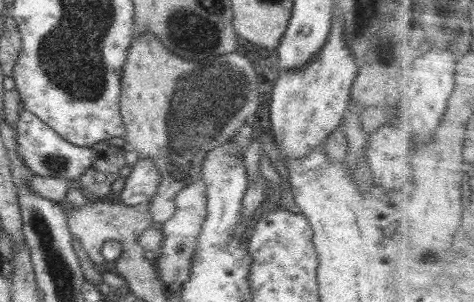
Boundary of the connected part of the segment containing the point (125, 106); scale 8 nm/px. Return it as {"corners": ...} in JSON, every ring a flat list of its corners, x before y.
{"corners":[[137,35,128,49,128,59,126,59,126,67,122,67,122,87,119,101,119,110,125,125,125,137,127,144,126,147,134,149,138,154,139,159,150,159,158,171,159,186,156,195,150,199,150,211,154,224,159,226,165,221,168,221,172,214,175,212,175,197,176,194,184,187,188,187,191,183,201,178,202,163,204,163,204,157,214,149,222,145,227,139,235,134,235,131,243,123,247,122,248,117,252,117,259,106,260,93,258,90,258,83,254,81,255,70,253,62,246,57,242,57,238,51,236,53,230,53,226,55,212,55,212,57,206,57,206,59,180,59,178,55,170,53,166,47,162,46,162,43,154,37,154,35]]}

